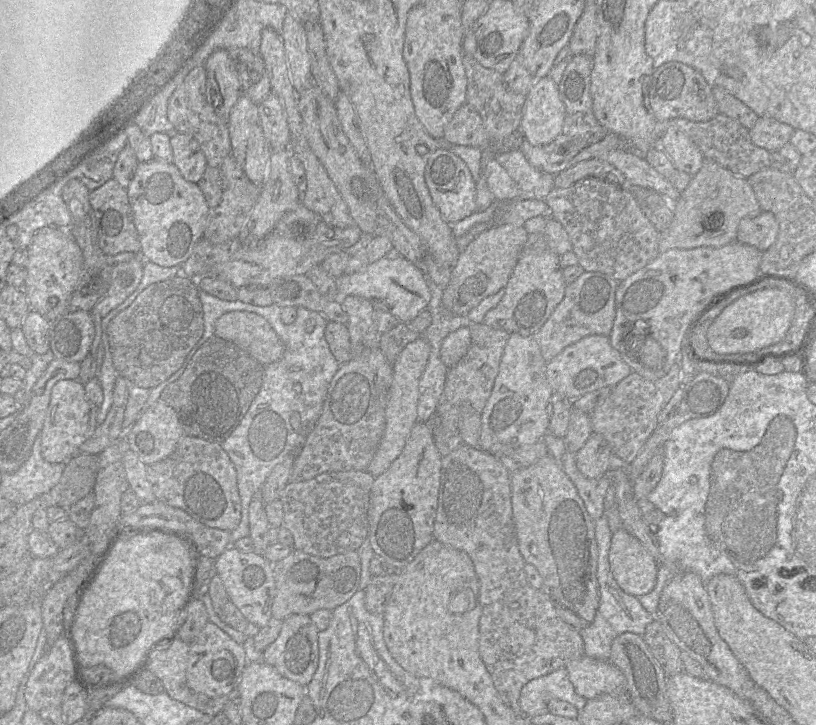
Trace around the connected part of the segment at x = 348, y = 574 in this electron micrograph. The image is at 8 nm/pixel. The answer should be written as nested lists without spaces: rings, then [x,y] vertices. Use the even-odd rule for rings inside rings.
[[[292,549],[289,555],[272,564],[275,597],[271,613],[280,621],[293,614],[309,616],[319,609],[332,611],[360,590],[361,564],[356,551],[321,558]]]

